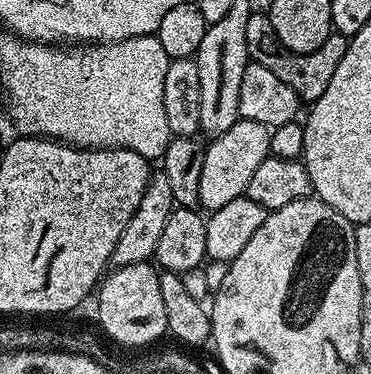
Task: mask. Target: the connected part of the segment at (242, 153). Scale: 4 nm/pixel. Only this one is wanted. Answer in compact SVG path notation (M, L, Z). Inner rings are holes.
M239 118L226 133L214 136L206 144L199 194L199 207L204 212L210 213L221 209L229 201L247 194L253 172L261 166L261 161L265 161L268 155L272 154L272 132L272 128L261 125L261 121Z

